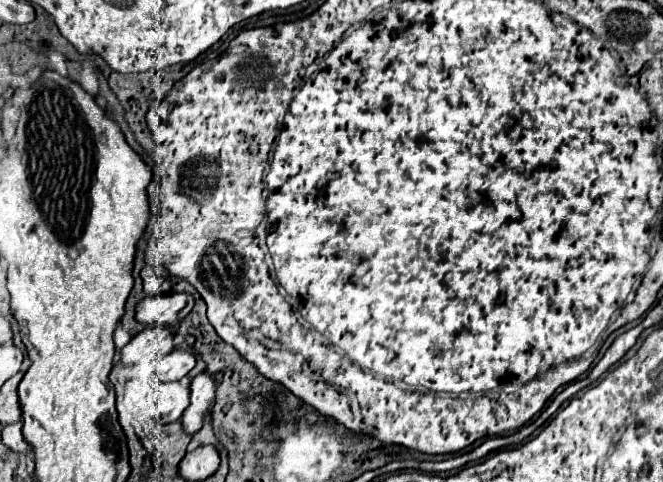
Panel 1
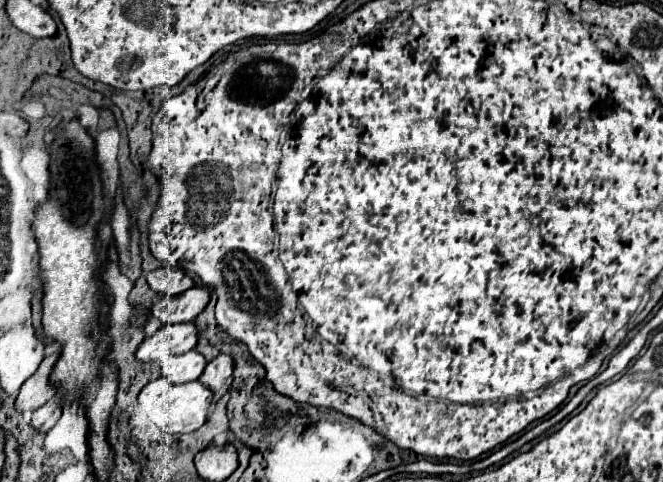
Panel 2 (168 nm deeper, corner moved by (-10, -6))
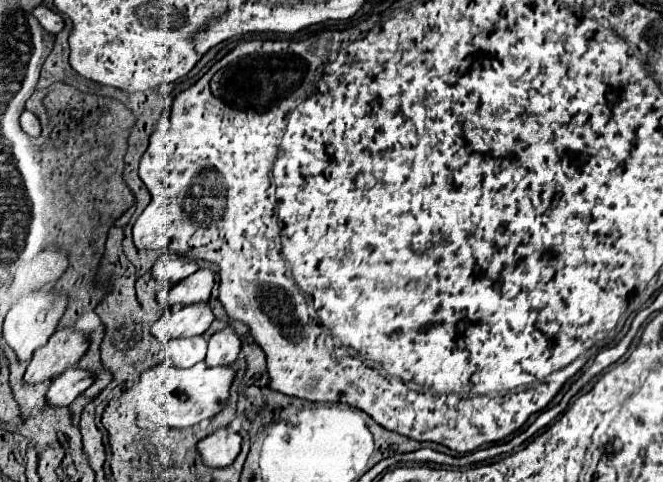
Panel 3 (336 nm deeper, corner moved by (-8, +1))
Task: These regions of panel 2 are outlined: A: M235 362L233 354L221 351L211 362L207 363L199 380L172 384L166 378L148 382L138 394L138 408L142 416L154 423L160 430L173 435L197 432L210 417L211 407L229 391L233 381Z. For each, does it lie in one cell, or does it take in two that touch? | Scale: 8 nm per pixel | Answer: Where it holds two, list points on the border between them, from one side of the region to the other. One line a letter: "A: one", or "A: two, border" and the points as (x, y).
A: two, border (198, 380), (211, 390), (213, 403)

